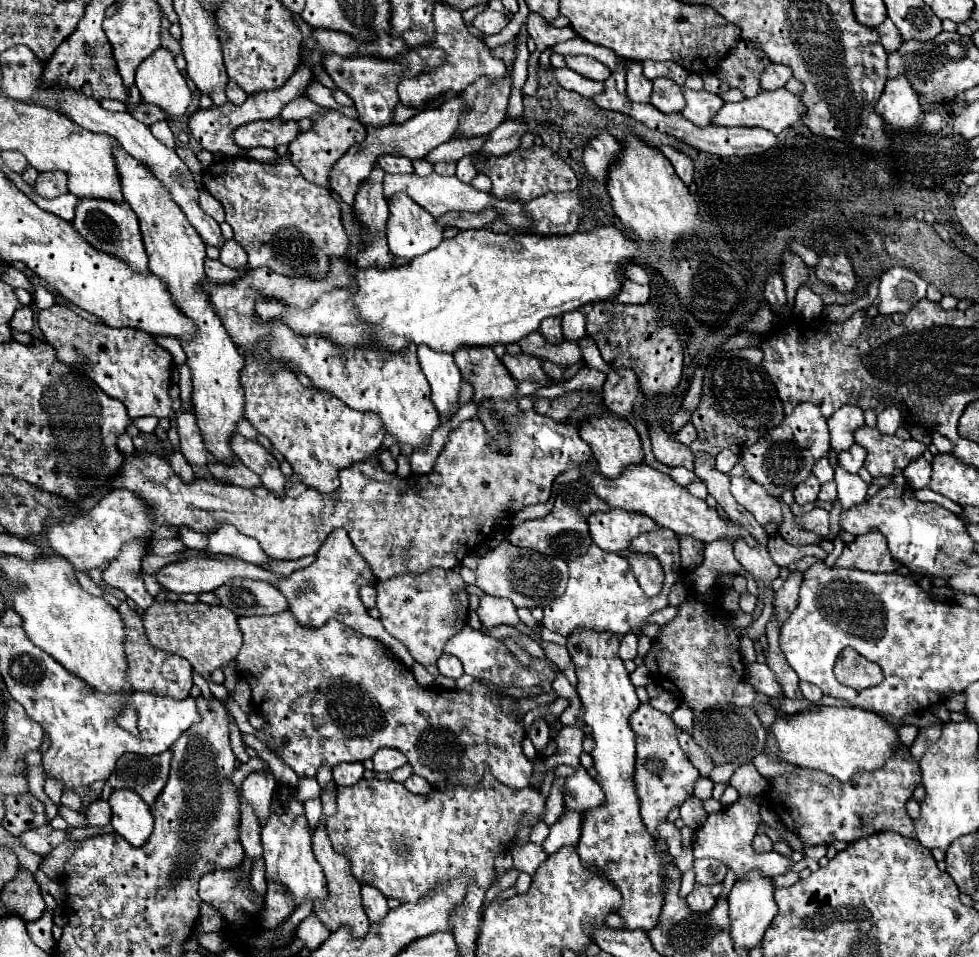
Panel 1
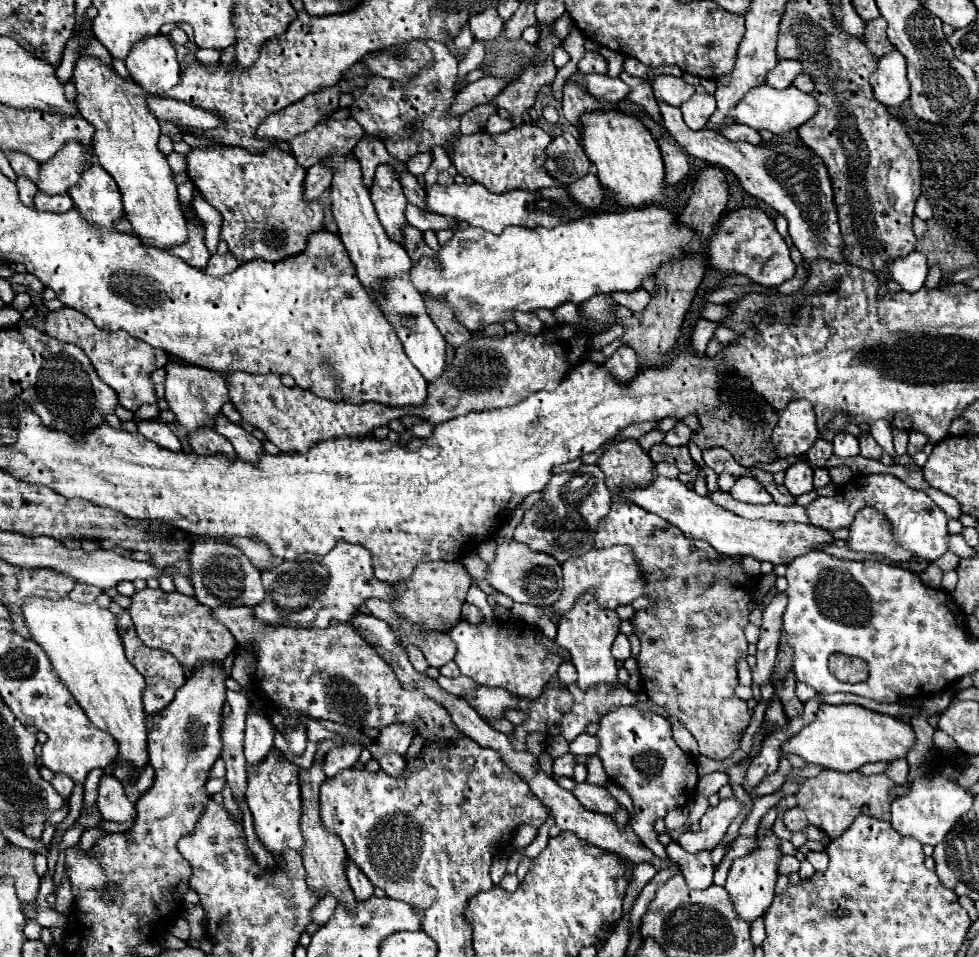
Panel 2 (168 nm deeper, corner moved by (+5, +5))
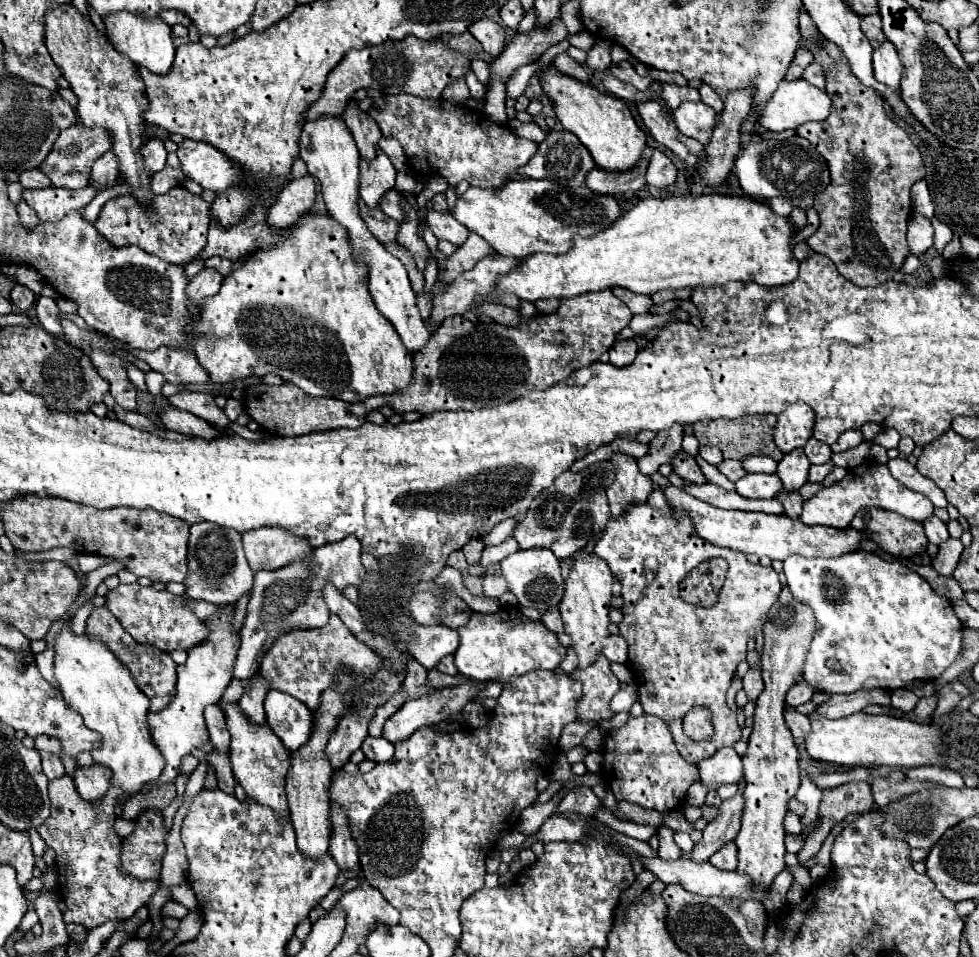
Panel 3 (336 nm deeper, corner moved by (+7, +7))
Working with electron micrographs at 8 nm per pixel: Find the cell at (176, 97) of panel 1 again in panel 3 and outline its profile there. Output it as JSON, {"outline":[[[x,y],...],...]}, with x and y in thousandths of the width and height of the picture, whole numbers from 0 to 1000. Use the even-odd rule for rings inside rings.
{"outline":[[[125,10],[125,13],[114,13],[104,21],[108,27],[108,36],[112,38],[112,42],[116,44],[123,56],[129,56],[135,65],[151,71],[157,77],[170,77],[176,71],[176,63],[178,63],[176,29],[163,17],[149,19],[149,17]]]}

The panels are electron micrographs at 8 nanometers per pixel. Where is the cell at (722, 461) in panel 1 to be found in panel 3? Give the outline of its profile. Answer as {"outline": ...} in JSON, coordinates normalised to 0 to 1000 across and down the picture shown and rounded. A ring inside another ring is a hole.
{"outline":[[[715,464],[715,468],[713,468],[713,474],[721,481],[721,483],[725,483],[725,485],[733,485],[733,483],[737,483],[737,472],[731,468],[731,466],[725,466],[725,464]]]}

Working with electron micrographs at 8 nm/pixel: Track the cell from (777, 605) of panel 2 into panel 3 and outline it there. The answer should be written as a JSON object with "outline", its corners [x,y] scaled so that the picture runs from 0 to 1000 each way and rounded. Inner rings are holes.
{"outline":[[[766,698],[762,702],[762,706],[758,708],[758,713],[760,713],[760,721],[764,725],[764,731],[766,734],[772,734],[774,727],[776,727],[776,723],[780,721],[780,713],[778,713],[778,706],[776,706],[776,698]]]}

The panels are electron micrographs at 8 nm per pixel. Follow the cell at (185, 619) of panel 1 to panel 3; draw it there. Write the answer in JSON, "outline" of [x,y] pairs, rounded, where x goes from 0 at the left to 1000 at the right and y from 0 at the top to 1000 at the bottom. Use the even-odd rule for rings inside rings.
{"outline":[[[123,610],[116,617],[110,617],[108,631],[106,631],[127,654],[127,658],[141,671],[153,673],[163,677],[165,681],[176,679],[194,679],[196,675],[204,673],[212,665],[212,656],[204,650],[194,635],[188,635],[184,623],[178,623],[170,617],[157,617],[155,612],[147,614],[143,610]]]}

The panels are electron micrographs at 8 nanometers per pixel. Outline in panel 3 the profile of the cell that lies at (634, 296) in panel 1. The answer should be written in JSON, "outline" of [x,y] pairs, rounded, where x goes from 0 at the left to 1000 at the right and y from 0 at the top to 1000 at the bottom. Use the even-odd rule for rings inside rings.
{"outline":[[[627,301],[625,305],[627,305],[629,311],[633,311],[646,324],[646,328],[658,328],[666,322],[666,311],[664,309],[650,307],[650,305],[644,305],[639,301]]]}

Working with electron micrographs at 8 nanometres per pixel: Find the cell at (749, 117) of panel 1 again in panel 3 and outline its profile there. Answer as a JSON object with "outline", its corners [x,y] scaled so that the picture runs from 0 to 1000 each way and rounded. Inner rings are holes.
{"outline":[[[821,82],[813,86],[799,84],[787,107],[778,113],[774,127],[780,136],[799,138],[805,134],[815,134],[827,125],[844,125],[848,111],[848,100]]]}

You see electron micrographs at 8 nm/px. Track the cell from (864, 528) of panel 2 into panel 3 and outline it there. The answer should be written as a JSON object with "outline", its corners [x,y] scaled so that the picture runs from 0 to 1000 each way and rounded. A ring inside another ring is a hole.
{"outline":[[[883,531],[872,539],[870,552],[885,552],[891,564],[915,583],[932,583],[936,579],[942,579],[948,571],[948,562],[940,545],[927,543],[907,533]]]}

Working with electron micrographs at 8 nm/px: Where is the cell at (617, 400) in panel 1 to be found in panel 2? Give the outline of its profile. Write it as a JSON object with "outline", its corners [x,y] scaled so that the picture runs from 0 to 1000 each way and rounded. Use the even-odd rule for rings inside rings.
{"outline":[[[633,362],[625,374],[621,374],[617,378],[617,385],[633,399],[633,401],[644,401],[650,391],[654,389],[654,374],[650,372],[648,366],[644,366],[641,362]]]}

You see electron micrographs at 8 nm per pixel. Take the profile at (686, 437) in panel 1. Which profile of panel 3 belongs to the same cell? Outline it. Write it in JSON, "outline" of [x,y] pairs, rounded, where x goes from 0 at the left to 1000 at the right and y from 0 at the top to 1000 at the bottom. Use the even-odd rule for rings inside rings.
{"outline":[[[688,443],[680,449],[674,449],[662,462],[662,476],[652,479],[652,489],[658,495],[668,495],[680,483],[684,483],[697,470],[697,445]]]}

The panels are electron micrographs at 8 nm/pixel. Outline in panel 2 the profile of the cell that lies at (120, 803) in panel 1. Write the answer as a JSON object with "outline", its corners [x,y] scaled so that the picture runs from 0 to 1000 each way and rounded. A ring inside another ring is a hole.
{"outline":[[[106,809],[100,823],[100,846],[106,851],[106,857],[112,859],[135,859],[139,855],[139,842],[129,834],[125,819],[112,811]]]}

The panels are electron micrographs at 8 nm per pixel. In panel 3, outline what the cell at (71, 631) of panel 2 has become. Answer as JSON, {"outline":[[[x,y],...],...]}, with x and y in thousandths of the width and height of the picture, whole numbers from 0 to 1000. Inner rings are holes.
{"outline":[[[63,656],[55,667],[55,681],[55,704],[67,736],[84,748],[88,761],[102,767],[104,780],[94,784],[96,796],[114,805],[112,819],[125,823],[127,830],[137,832],[147,828],[151,819],[163,813],[168,803],[165,788],[149,757],[151,729],[102,669],[88,662],[78,665],[72,656]]]}

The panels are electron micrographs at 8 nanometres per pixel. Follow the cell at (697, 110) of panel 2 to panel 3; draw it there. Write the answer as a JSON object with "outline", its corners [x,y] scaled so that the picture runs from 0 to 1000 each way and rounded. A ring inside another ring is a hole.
{"outline":[[[717,107],[713,109],[695,109],[691,115],[686,115],[686,123],[693,132],[693,136],[715,150],[721,150],[727,144],[727,134],[731,132],[729,115]]]}

